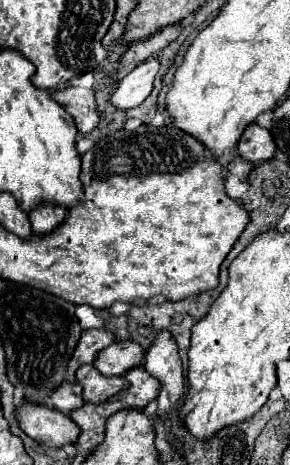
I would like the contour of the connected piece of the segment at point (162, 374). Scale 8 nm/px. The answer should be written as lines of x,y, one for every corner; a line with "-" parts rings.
168,330
156,334
154,342
146,350
144,368
150,376
154,376
160,382
160,392
156,402
158,402
158,414
162,416
168,430
170,424
166,422
166,412
176,408
178,398
186,390
182,376
182,362
178,356
178,344

